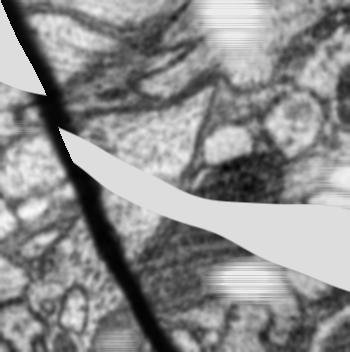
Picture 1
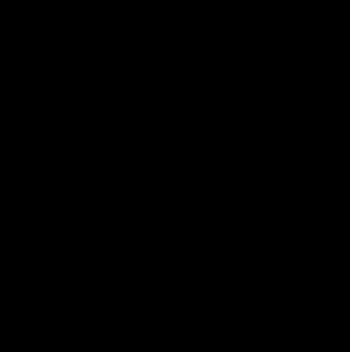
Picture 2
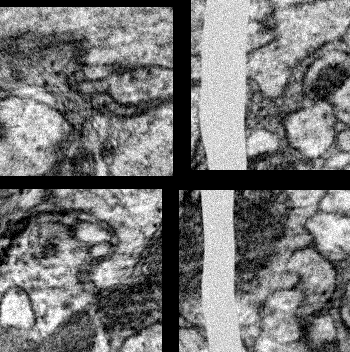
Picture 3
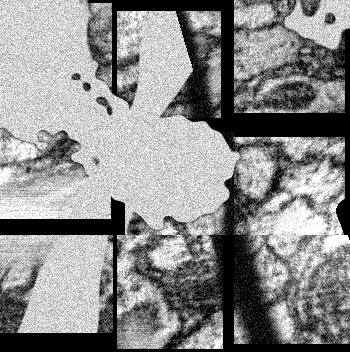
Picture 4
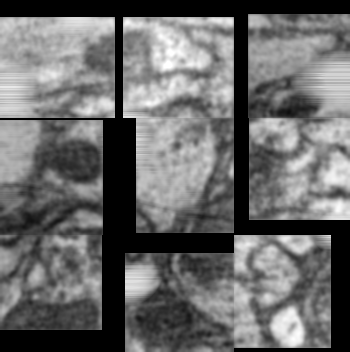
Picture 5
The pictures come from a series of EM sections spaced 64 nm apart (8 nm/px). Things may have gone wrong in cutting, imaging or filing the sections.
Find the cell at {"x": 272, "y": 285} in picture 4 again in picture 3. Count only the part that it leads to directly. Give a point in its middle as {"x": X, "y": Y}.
{"x": 319, "y": 274}

